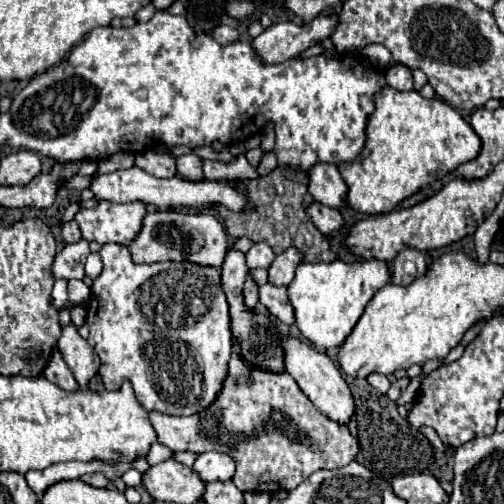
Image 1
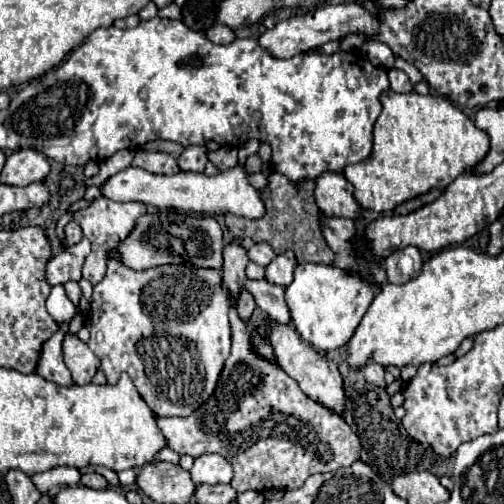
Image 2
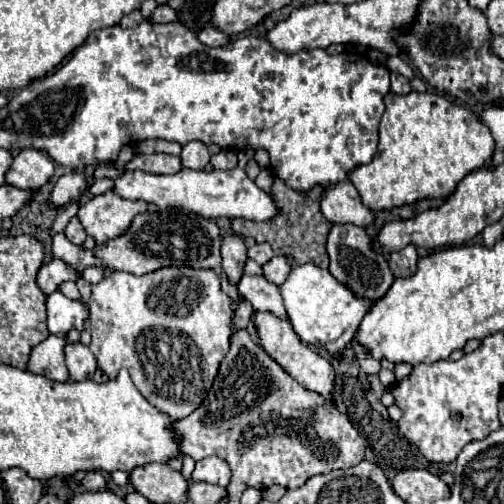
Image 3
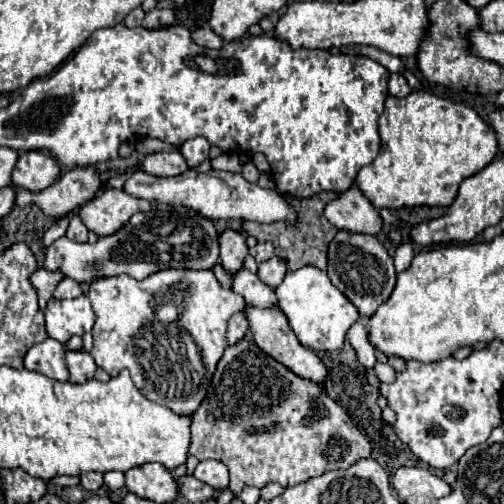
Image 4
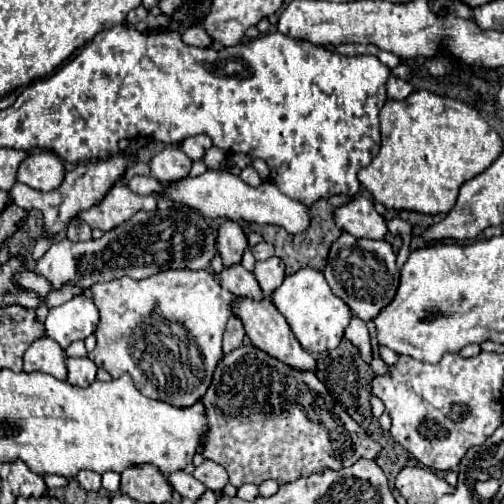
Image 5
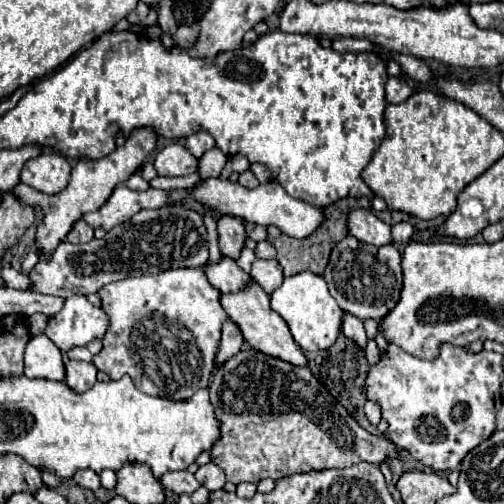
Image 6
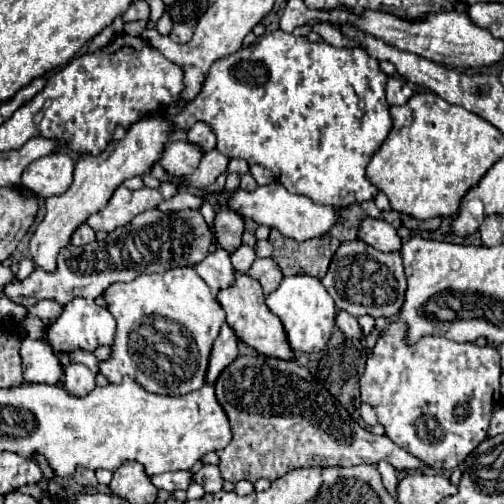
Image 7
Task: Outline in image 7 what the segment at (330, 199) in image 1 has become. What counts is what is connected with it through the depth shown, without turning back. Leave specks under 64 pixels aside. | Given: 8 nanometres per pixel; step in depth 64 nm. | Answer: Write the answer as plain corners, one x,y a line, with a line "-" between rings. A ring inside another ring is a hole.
364,218
358,228
358,240
374,246
380,252
394,252
402,248
402,240
396,234
396,228
384,220

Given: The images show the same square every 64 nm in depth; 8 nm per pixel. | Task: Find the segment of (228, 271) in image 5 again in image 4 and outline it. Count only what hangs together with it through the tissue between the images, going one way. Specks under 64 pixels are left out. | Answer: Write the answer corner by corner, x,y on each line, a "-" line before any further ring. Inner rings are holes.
238,270
236,276
232,278
234,292
242,294
246,298
246,304
256,306
256,308
274,308
276,304
276,292
274,288
268,288
258,274
252,274
248,270

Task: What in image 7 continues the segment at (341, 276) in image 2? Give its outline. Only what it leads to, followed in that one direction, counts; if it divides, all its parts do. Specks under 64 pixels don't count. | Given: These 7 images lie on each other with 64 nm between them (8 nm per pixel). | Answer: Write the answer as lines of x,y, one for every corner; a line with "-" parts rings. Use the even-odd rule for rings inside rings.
288,276
282,280
278,290
274,290
266,298
266,304
282,320
292,350
320,352
328,344
328,340
334,332
338,308
318,278
314,278
314,276

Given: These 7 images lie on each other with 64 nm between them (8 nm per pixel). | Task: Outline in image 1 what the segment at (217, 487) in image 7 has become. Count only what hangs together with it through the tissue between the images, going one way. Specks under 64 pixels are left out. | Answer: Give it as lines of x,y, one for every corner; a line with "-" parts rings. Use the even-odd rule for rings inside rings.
204,452
194,462
194,470
200,474
204,482
216,482
216,480
230,480
234,476
234,460
228,454
222,452

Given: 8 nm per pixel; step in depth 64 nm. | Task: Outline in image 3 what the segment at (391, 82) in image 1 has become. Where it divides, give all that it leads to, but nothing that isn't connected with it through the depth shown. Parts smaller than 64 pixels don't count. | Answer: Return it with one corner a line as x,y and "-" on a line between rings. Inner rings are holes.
392,72
392,92
394,94
408,94
412,88
410,88
410,80
408,78
404,78
402,74
398,74
398,72

